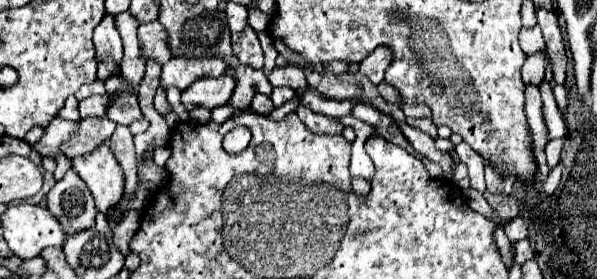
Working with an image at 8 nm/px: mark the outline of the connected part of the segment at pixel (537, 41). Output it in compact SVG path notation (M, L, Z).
M539 27L521 29L521 33L519 33L519 43L521 43L521 49L523 49L527 55L533 55L533 53L539 53L539 51L547 55L545 41L543 41L543 33L541 33Z

